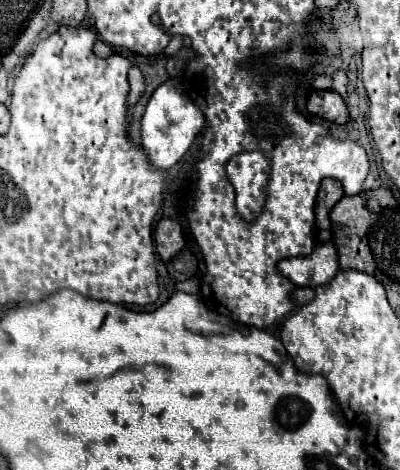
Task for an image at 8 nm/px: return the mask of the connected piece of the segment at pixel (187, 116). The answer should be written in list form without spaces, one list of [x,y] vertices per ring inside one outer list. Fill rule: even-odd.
[[[172,78],[154,90],[154,94],[144,110],[142,146],[146,148],[152,164],[156,168],[166,170],[166,168],[174,166],[186,154],[186,150],[192,146],[192,142],[198,136],[198,132],[202,130],[202,126],[204,126],[202,110],[182,90],[182,82],[178,78]]]

